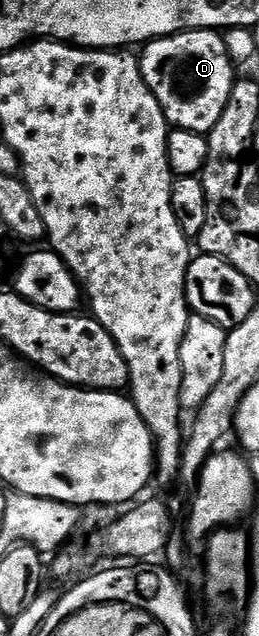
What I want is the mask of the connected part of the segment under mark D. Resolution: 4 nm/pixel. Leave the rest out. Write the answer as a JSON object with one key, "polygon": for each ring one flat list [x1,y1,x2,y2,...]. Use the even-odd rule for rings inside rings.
{"polygon":[[182,30,179,34,154,38,144,43,142,50,145,51,140,51,139,61,143,80,159,100,170,127,208,135,215,124,219,124,219,116,223,116,223,108,227,108,227,100,231,100,231,88,235,81,235,67,227,56,224,37,215,30]]}

